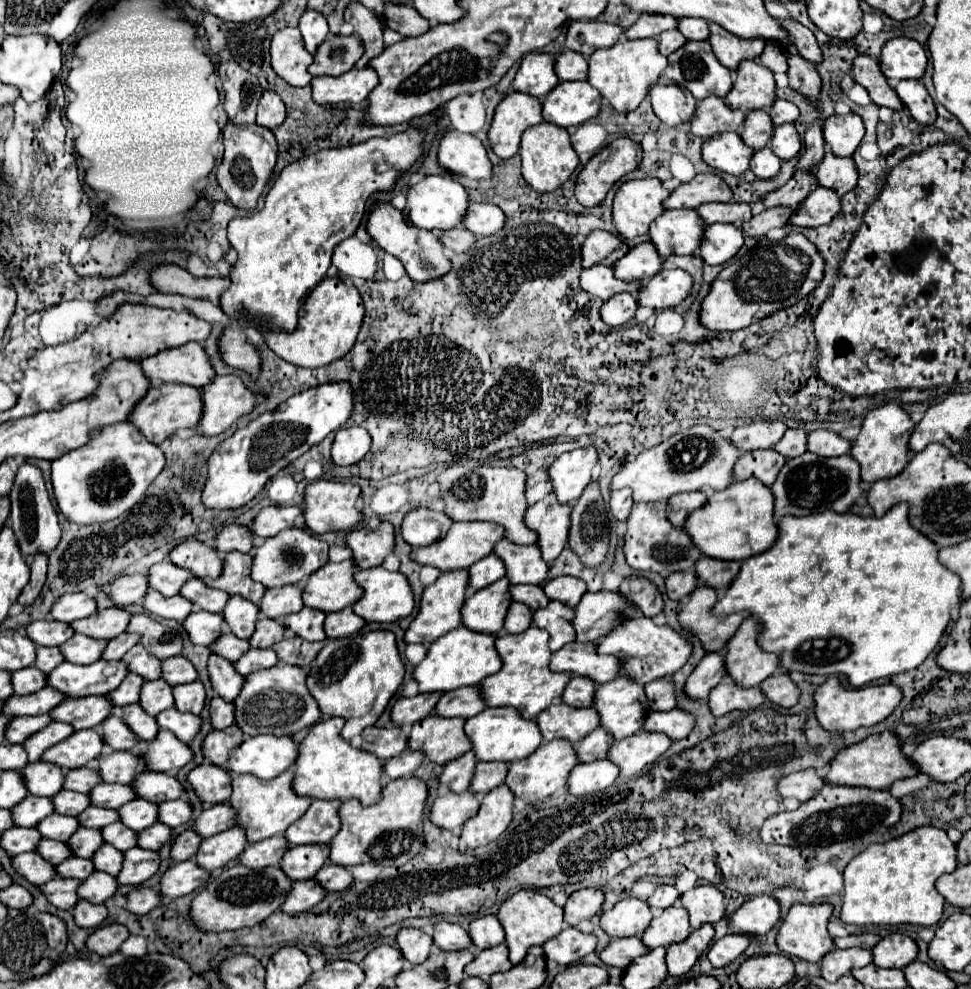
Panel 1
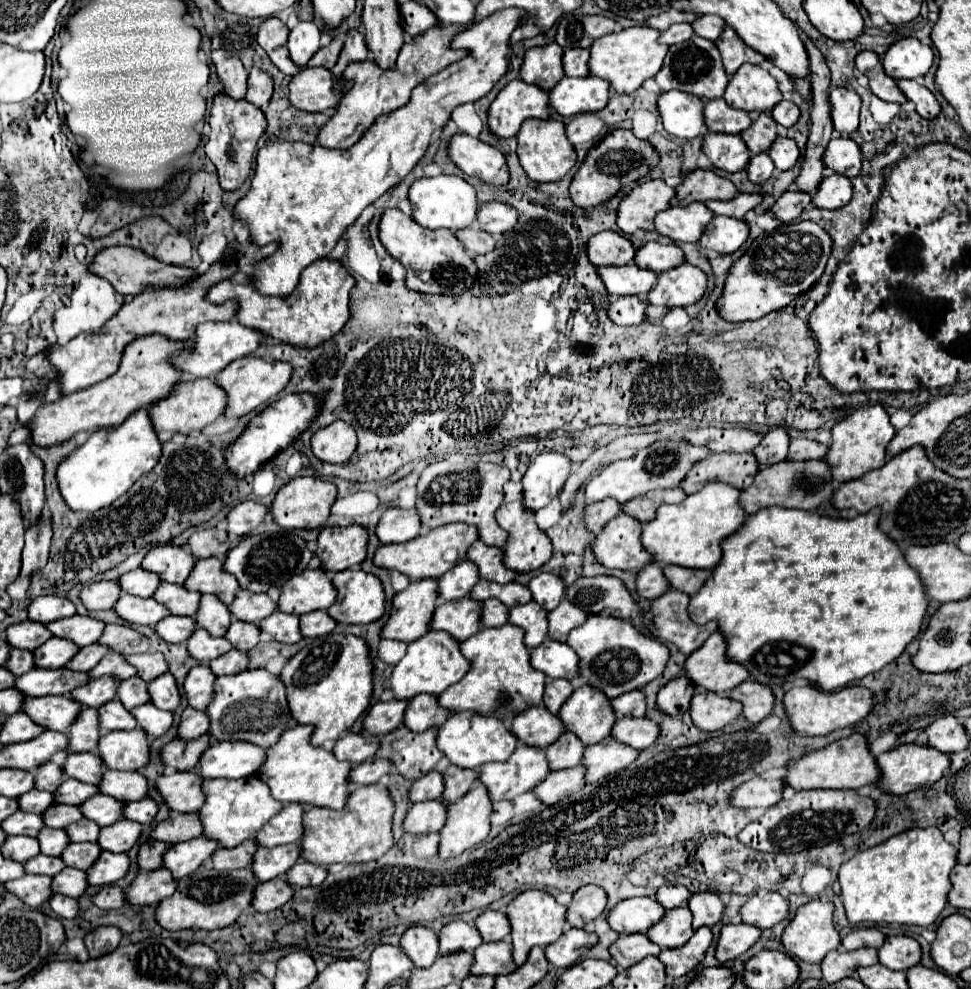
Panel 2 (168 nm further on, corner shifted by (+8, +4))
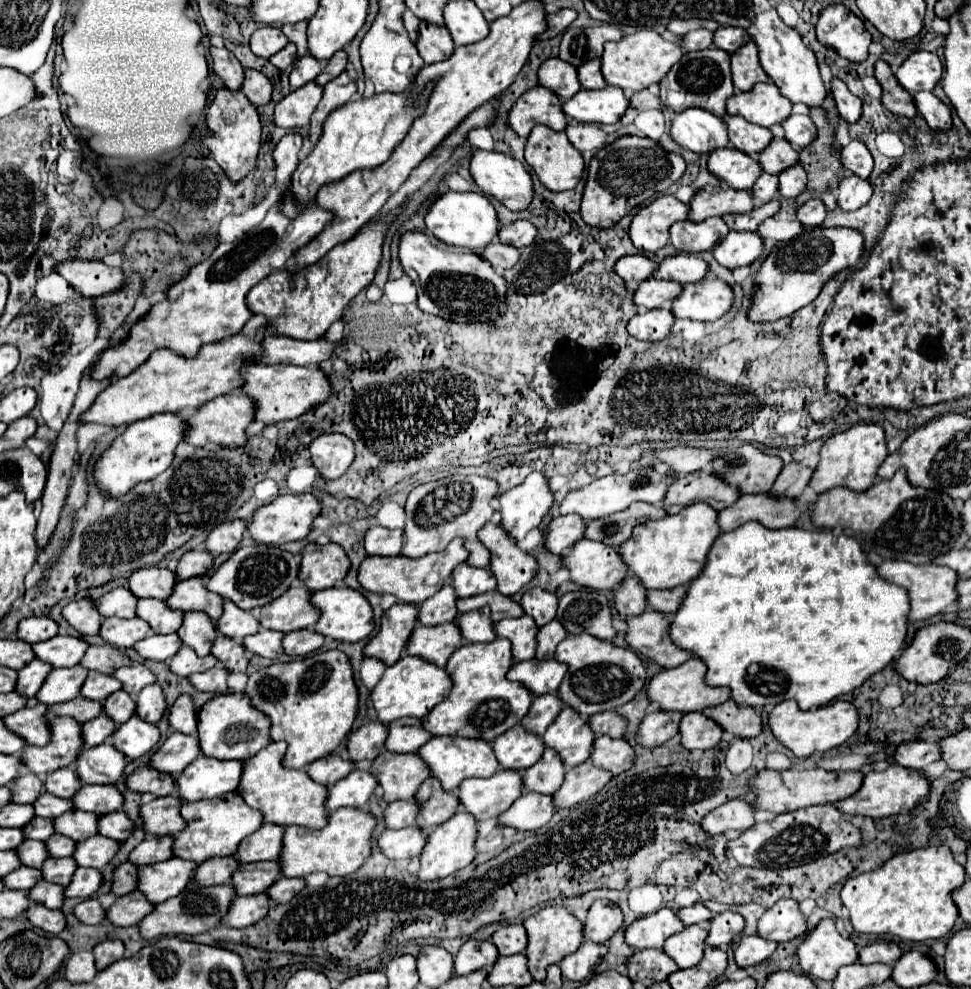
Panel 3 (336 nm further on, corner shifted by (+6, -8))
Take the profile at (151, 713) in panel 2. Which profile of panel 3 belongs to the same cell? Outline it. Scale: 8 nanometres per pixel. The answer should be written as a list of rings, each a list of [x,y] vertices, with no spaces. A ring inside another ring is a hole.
[[[137,715],[119,725],[111,737],[113,745],[121,749],[121,753],[125,753],[125,757],[129,759],[137,759],[149,753],[159,743],[159,739],[161,739],[159,727],[149,725],[143,719],[137,719]]]

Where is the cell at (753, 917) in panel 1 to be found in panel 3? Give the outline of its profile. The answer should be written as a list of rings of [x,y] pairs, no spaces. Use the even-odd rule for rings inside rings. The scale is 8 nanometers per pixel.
[[[781,899],[763,913],[757,923],[757,933],[769,941],[791,941],[805,935],[805,917],[793,899]]]

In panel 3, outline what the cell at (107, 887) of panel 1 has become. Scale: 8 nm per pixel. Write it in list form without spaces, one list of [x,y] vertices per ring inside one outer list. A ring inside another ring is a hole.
[[[41,881],[37,883],[31,891],[29,891],[29,897],[31,901],[35,903],[41,903],[49,909],[59,909],[65,901],[65,887],[57,885],[57,883],[49,883],[49,881]]]

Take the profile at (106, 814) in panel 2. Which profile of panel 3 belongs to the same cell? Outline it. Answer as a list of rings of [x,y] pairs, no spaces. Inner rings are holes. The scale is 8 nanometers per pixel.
[[[71,809],[65,815],[59,815],[55,819],[55,831],[61,835],[67,835],[71,839],[89,839],[93,835],[97,835],[97,819],[99,815],[93,813],[85,813],[85,811],[77,811]]]

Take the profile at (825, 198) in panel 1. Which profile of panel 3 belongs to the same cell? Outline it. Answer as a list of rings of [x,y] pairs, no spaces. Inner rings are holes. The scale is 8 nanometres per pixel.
[[[851,175],[839,183],[835,197],[837,197],[837,205],[841,211],[857,211],[859,207],[863,207],[869,201],[871,193],[873,193],[873,189],[867,179]]]

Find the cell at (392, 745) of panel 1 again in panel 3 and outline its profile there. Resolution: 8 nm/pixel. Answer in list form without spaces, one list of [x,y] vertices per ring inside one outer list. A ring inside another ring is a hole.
[[[327,755],[327,757],[313,761],[307,773],[313,781],[325,783],[327,787],[331,787],[333,783],[349,775],[349,771],[353,769],[355,769],[355,763],[351,759],[341,759],[339,755]]]

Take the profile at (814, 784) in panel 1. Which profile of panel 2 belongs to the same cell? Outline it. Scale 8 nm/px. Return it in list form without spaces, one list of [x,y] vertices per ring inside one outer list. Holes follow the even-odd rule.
[[[751,779],[739,785],[731,793],[731,805],[743,809],[769,809],[783,797],[783,781],[781,779]]]

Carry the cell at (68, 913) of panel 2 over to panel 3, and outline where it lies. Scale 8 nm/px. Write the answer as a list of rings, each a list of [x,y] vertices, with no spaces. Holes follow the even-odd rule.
[[[31,903],[31,907],[29,907],[29,911],[25,913],[25,917],[27,917],[35,927],[39,927],[39,929],[51,933],[51,935],[57,935],[57,933],[61,933],[61,931],[67,927],[67,923],[65,923],[65,913],[63,913],[63,911],[59,911],[59,909],[53,911],[53,909],[41,907],[41,905],[37,905],[37,903]]]

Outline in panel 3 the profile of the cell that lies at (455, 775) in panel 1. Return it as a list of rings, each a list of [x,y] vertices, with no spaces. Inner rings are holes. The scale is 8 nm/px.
[[[393,801],[385,811],[387,829],[403,829],[413,825],[417,817],[417,803],[413,801]]]

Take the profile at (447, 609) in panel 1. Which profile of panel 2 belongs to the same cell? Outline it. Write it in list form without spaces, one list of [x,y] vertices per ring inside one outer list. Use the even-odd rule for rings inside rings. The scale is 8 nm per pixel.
[[[423,579],[393,597],[391,615],[381,629],[381,639],[411,643],[429,631],[429,621],[435,611],[435,581]]]

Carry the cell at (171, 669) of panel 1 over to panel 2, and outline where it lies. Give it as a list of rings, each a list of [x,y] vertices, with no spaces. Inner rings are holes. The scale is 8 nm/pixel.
[[[147,651],[147,653],[139,653],[139,655],[129,655],[127,663],[131,663],[137,669],[137,675],[141,679],[145,679],[147,683],[159,675],[163,675],[167,671],[167,663],[165,657],[157,651]]]

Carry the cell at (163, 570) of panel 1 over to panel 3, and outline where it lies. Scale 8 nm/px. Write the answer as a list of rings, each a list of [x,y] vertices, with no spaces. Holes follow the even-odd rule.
[[[117,587],[107,595],[103,595],[95,605],[103,617],[117,615],[117,617],[131,619],[137,615],[137,601],[139,597],[135,597],[127,587]]]

